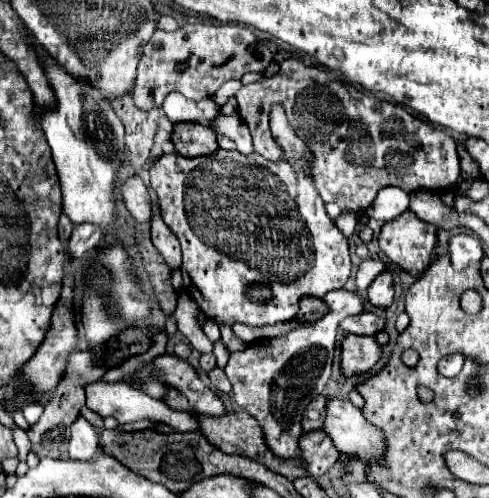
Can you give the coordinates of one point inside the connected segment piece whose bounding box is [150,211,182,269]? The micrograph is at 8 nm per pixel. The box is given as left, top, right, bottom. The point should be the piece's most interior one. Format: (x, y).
(164, 240)

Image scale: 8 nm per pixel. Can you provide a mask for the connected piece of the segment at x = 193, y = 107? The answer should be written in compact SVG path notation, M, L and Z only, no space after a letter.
M180 93L168 95L164 99L162 109L174 125L184 123L184 121L206 123L208 119L214 119L220 113L220 107L210 97L202 101L190 101L190 99L184 99Z

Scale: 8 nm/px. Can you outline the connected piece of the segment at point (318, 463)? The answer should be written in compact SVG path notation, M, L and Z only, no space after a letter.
M310 431L300 435L298 439L300 451L302 451L302 463L306 469L306 475L312 479L322 477L340 457L332 441L324 435L324 431Z

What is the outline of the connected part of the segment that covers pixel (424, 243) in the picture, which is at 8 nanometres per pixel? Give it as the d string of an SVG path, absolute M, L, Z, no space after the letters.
M406 211L406 215L400 215L400 219L382 225L378 243L390 263L408 275L418 277L434 257L436 227L416 219L412 211Z

